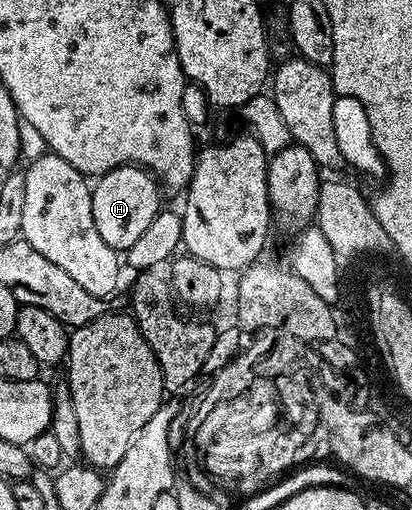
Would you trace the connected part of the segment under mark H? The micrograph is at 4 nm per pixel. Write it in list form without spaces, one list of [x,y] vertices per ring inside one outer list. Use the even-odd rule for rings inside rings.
[[[120,166],[100,175],[92,187],[91,212],[95,216],[95,228],[106,244],[118,252],[126,252],[139,239],[151,222],[163,209],[162,187],[156,178],[140,166]],[[97,182],[97,186],[96,186]]]

